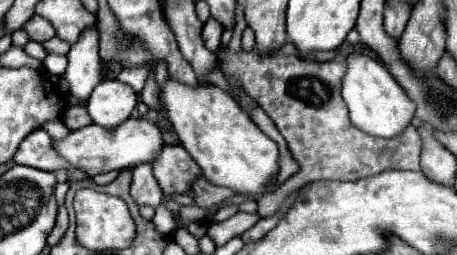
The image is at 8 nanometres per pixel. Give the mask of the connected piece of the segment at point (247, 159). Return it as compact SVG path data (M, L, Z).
M167 78L159 98L181 146L185 146L191 158L201 166L211 184L231 188L237 194L263 194L263 188L279 170L279 150L277 144L255 126L231 94L219 86L205 84L189 90L189 86L181 86L181 82Z

